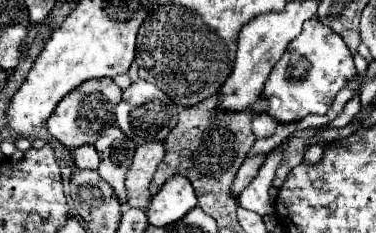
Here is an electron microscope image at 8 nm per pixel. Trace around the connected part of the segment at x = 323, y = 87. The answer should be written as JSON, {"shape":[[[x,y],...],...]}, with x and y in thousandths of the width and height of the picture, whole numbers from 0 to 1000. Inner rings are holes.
{"shape":[[[846,82],[814,90],[803,142],[771,185],[771,202],[777,245],[766,219],[750,236],[702,373],[713,485],[739,528],[777,528],[824,485],[862,494],[878,468],[894,399],[947,322],[931,210],[878,116],[856,107]]]}

